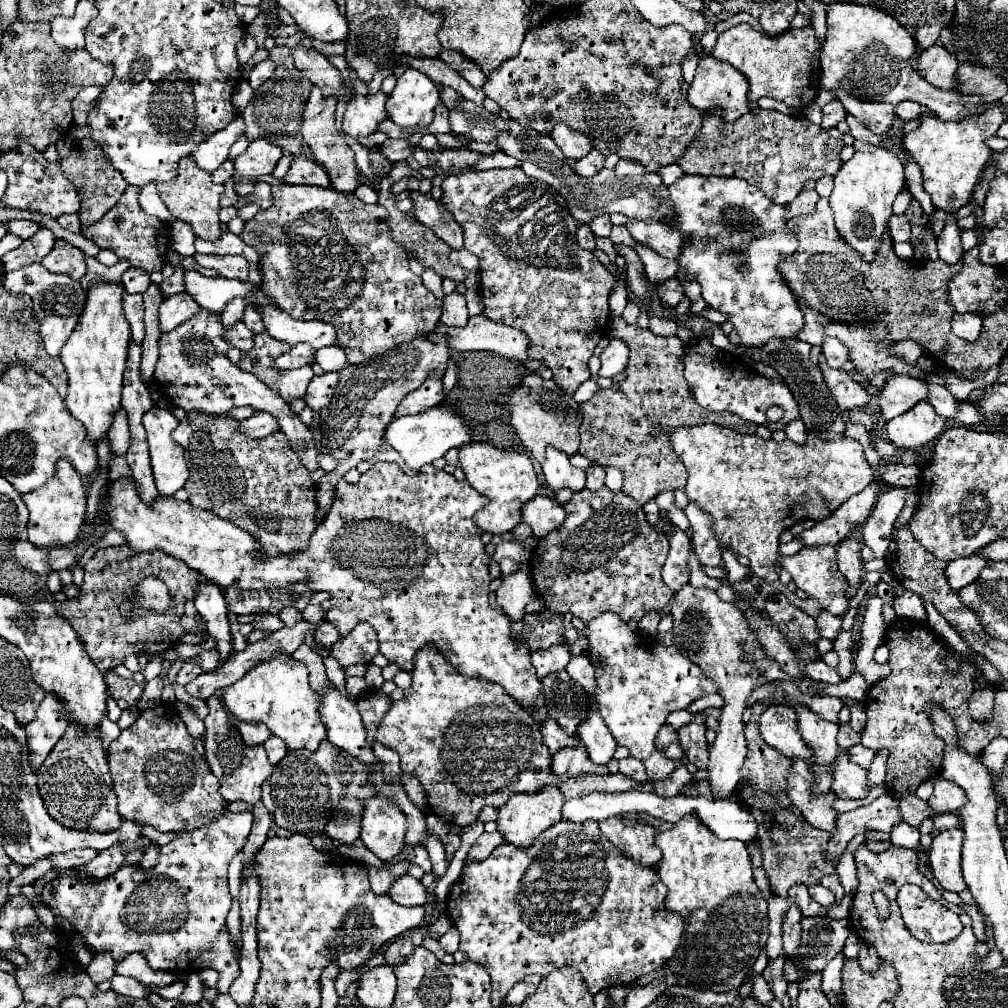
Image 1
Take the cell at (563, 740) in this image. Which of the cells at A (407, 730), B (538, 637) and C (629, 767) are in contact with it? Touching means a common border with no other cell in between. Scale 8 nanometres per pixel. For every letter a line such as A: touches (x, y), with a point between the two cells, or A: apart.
A: touches (543, 741)
B: apart
C: apart

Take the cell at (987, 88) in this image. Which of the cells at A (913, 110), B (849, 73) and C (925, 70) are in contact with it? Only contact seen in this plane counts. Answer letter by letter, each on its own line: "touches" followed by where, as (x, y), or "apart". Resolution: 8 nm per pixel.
A: apart
B: touches (973, 96)
C: touches (955, 76)

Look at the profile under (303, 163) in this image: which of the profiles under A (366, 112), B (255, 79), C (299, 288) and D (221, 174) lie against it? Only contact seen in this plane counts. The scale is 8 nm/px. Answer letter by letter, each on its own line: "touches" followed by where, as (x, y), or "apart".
A: apart
B: apart
C: touches (306, 184)
D: apart

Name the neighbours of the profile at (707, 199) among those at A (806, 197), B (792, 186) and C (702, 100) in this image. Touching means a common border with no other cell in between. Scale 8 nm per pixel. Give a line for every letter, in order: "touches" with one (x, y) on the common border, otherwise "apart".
A: touches (785, 214)
B: touches (742, 179)
C: apart

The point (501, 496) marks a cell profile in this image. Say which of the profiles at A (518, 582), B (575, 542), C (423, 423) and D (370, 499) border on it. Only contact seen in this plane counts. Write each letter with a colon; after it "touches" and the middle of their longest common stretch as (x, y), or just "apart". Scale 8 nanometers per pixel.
A: apart
B: apart
C: touches (464, 444)
D: touches (481, 507)

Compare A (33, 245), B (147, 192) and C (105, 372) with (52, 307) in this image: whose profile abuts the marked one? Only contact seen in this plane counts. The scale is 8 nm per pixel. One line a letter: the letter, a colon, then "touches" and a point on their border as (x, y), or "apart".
A: touches (22, 266)
B: apart
C: touches (76, 323)

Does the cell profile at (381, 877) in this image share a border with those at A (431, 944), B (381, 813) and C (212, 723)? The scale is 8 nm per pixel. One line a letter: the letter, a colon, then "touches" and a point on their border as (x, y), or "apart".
A: apart
B: touches (394, 860)
C: apart

